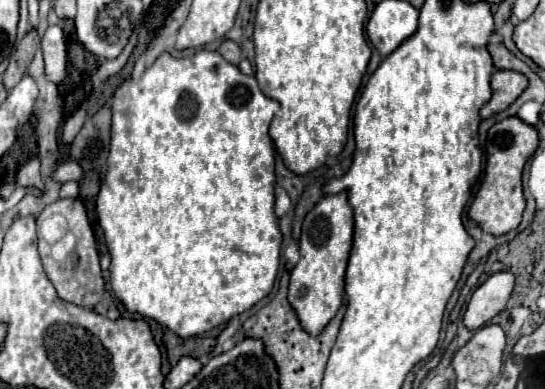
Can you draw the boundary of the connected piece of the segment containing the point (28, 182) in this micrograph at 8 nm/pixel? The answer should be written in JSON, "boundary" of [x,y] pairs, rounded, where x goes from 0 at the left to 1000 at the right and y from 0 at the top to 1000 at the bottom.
{"boundary":[[[66,406],[57,419],[50,419],[50,424],[39,429],[39,440],[35,440],[35,476],[39,481],[81,486],[81,473],[72,460],[72,419],[75,419],[75,406]]]}

